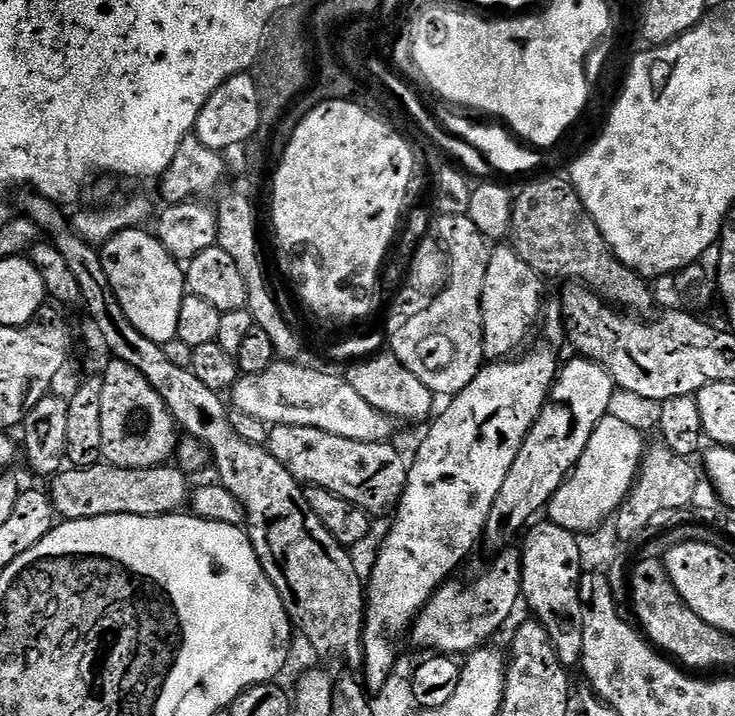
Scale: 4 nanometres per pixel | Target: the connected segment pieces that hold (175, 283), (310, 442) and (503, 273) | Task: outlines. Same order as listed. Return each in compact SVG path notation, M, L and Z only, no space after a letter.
M143 227L127 228L111 236L102 245L100 260L116 301L124 312L124 319L132 329L141 332L151 344L164 346L176 340L178 310L186 295L186 276L181 265L162 246L151 231Z
M281 424L271 429L266 447L301 485L324 488L346 502L357 504L364 512L375 514L395 509L408 481L409 465L392 442L351 441L338 434L306 426Z
M496 246L489 251L480 303L484 323L484 355L489 361L511 357L515 353L512 351L527 338L532 323L541 319L540 284L541 276L533 268L526 266L526 262L518 258L512 247Z

